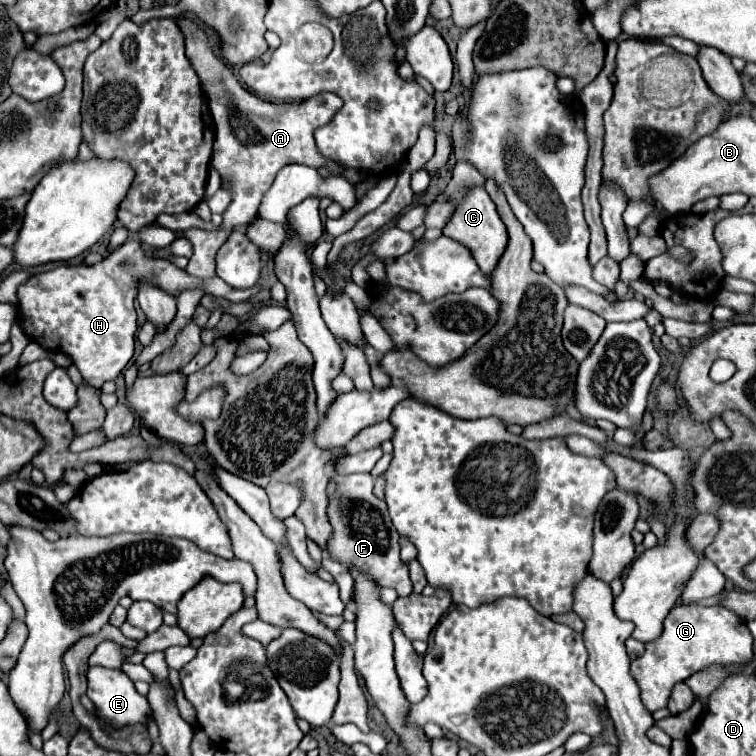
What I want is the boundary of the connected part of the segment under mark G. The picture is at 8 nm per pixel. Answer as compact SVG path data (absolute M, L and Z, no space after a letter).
M675 605L665 619L663 635L645 643L645 653L631 661L631 675L639 685L641 701L647 711L657 711L667 705L675 683L685 681L709 665L733 665L749 657L753 657L753 637L745 621L735 613L717 605Z

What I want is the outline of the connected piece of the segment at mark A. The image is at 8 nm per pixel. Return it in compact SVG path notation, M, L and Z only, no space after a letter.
M179 19L179 27L185 35L187 57L191 59L193 69L199 73L199 79L207 85L209 111L215 125L215 141L211 167L221 175L221 185L233 193L231 205L223 213L223 223L215 231L205 231L199 227L183 231L185 239L193 243L193 257L189 259L187 273L195 277L213 277L215 275L215 255L219 247L229 239L235 227L247 227L257 219L257 209L265 191L271 187L277 171L289 163L303 163L315 169L329 169L331 173L343 173L345 165L323 157L317 149L313 131L329 123L331 117L343 107L343 99L333 93L319 93L301 103L271 103L259 99L251 91L243 89L233 77L231 69L219 57L213 41L203 29L199 29L189 19Z

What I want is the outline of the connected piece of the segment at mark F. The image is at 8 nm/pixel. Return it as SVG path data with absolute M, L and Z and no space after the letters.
M353 473L353 475L337 475L327 485L327 517L333 527L333 533L323 547L323 551L347 565L349 569L357 569L371 577L379 587L391 587L399 597L409 597L413 593L409 569L399 557L399 533L393 529L389 521L387 505L383 499L373 493L373 477L371 473Z

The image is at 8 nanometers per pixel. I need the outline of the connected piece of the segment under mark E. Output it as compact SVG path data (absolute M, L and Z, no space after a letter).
M89 667L87 671L87 697L93 701L95 709L97 709L97 717L113 727L113 729L121 729L125 725L149 725L151 717L153 717L153 709L147 701L147 697L139 695L137 689L133 687L131 679L121 671L121 669L107 669L107 667Z

